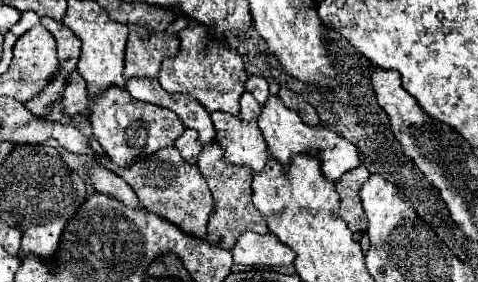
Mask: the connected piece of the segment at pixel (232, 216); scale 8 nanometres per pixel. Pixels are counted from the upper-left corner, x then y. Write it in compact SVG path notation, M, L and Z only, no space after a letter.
M212 142L206 144L200 158L198 158L198 168L202 170L204 178L208 180L212 198L214 198L214 210L210 214L208 220L208 234L206 240L214 246L220 246L224 250L232 250L236 240L240 238L240 234L244 234L246 230L258 232L258 234L266 234L268 226L266 220L262 218L262 214L258 214L256 206L252 204L252 176L254 172L248 166L230 166L230 162L226 162L222 158L222 148Z

